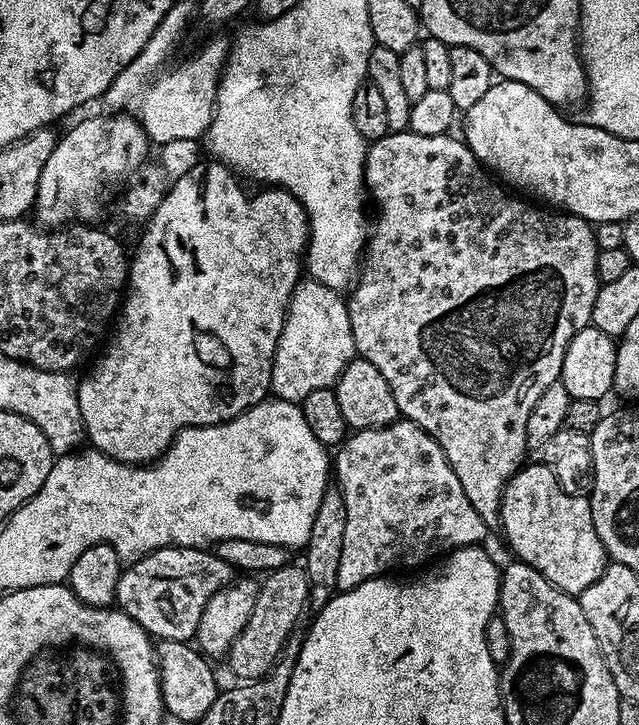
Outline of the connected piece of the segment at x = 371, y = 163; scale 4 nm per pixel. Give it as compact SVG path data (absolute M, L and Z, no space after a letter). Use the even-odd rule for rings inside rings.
M405 130L389 132L388 135L378 137L368 144L364 163L364 187L371 203L372 200L376 203L376 220L374 216L374 223L366 241L366 251L362 256L362 267L358 272L358 283L347 293L346 303L350 314L350 330L354 334L356 356L361 360L369 360L378 369L378 374L386 378L386 386L390 386L390 394L394 394L394 402L398 406L400 416L426 430L426 434L430 434L430 438L438 442L454 474L458 474L458 482L462 482L462 490L466 490L470 506L478 510L478 518L482 518L489 530L496 530L500 528L500 503L504 490L508 487L509 480L524 467L524 455L529 455L530 452L526 442L526 421L530 419L530 410L534 410L534 402L538 402L546 386L559 381L562 362L566 358L566 350L574 334L592 323L594 298L601 286L598 278L600 249L596 247L593 225L587 220L563 210L549 210L547 207L537 206L513 194L503 183L497 182L489 175L463 139L456 137L455 140L454 137L452 134L435 136L414 134Z

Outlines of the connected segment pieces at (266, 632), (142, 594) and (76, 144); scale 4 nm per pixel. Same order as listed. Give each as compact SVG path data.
M289 562L285 568L279 568L267 573L260 584L260 593L254 602L254 614L246 622L242 634L234 638L230 646L226 663L232 667L232 672L244 682L259 680L268 675L273 664L280 658L288 637L297 631L296 623L300 615L308 608L308 576L303 567Z
M159 548L150 554L146 554L140 560L131 561L121 571L116 587L115 603L119 611L125 612L131 620L138 622L142 630L146 630L149 636L160 640L191 641L196 635L196 627L202 618L202 610L210 598L218 590L222 590L234 579L234 569L222 558L216 556L215 551L204 548Z
M107 114L108 116L92 116L89 120L80 120L76 125L73 126L72 129L69 130L65 136L61 135L59 139L57 139L56 145L54 146L54 150L50 154L50 158L46 158L46 166L42 166L42 174L38 178L38 192L36 194L36 203L34 205L34 213L36 212L35 219L39 221L41 225L45 229L48 230L56 230L61 226L67 225L69 222L67 220L72 220L75 218L79 212L88 212L89 221L96 222L100 215L104 212L104 207L108 204L108 191L111 190L115 184L123 185L125 183L126 178L131 178L136 175L136 171L143 166L143 164L149 159L148 156L148 148L150 149L150 141L148 139L148 135L144 133L143 126L138 123L137 120L133 118L133 116L129 116L127 114Z

